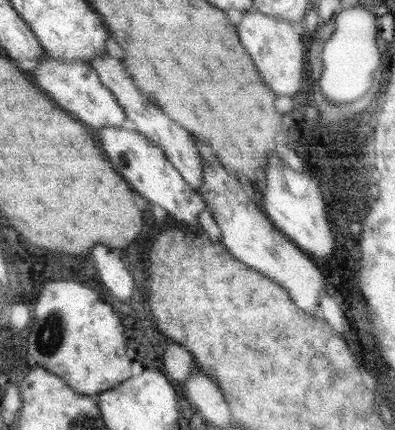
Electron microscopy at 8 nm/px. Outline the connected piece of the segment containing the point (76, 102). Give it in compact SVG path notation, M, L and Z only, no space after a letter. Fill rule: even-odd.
M47 55L42 58L35 66L30 65L30 72L36 78L37 86L43 90L48 90L52 98L64 106L64 110L70 110L70 113L76 114L84 125L92 126L98 131L98 128L123 128L127 124L127 116L123 107L115 99L115 96L107 90L100 82L96 69L82 64L82 62L60 62L58 58Z

